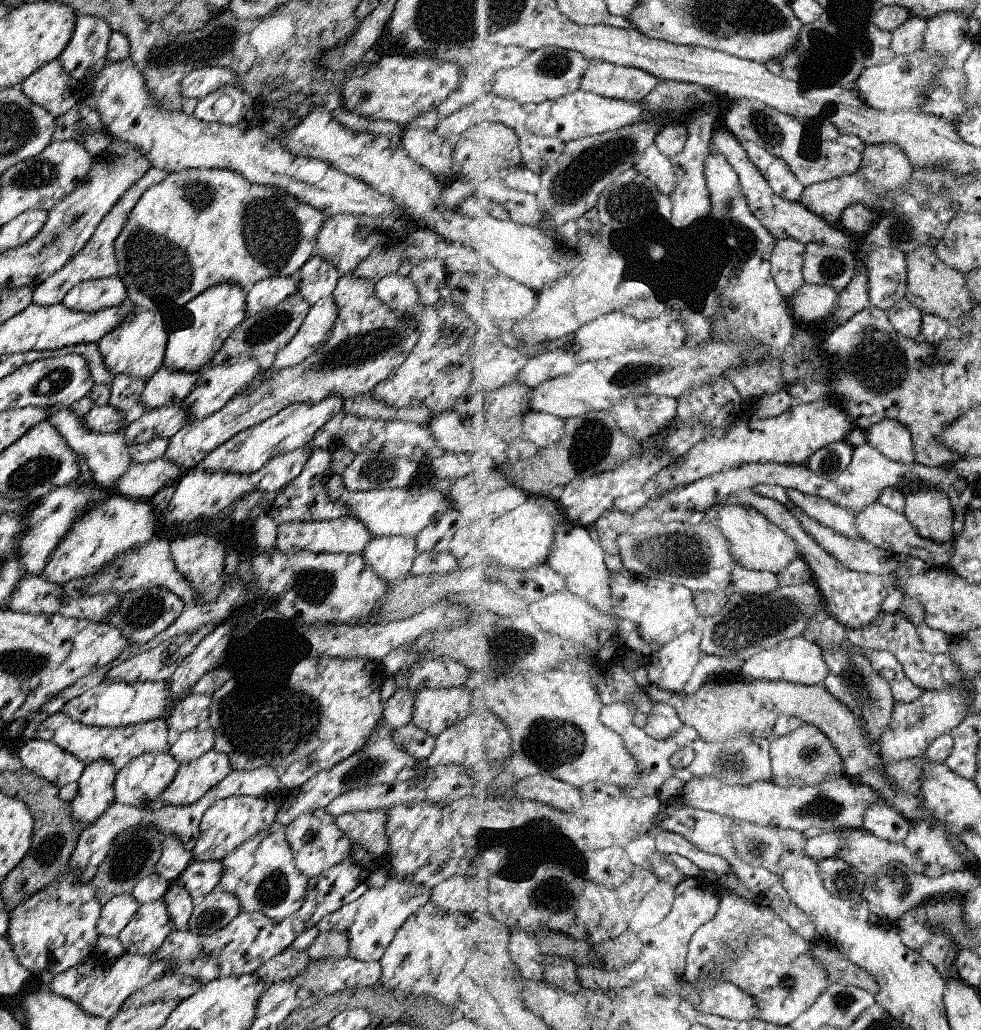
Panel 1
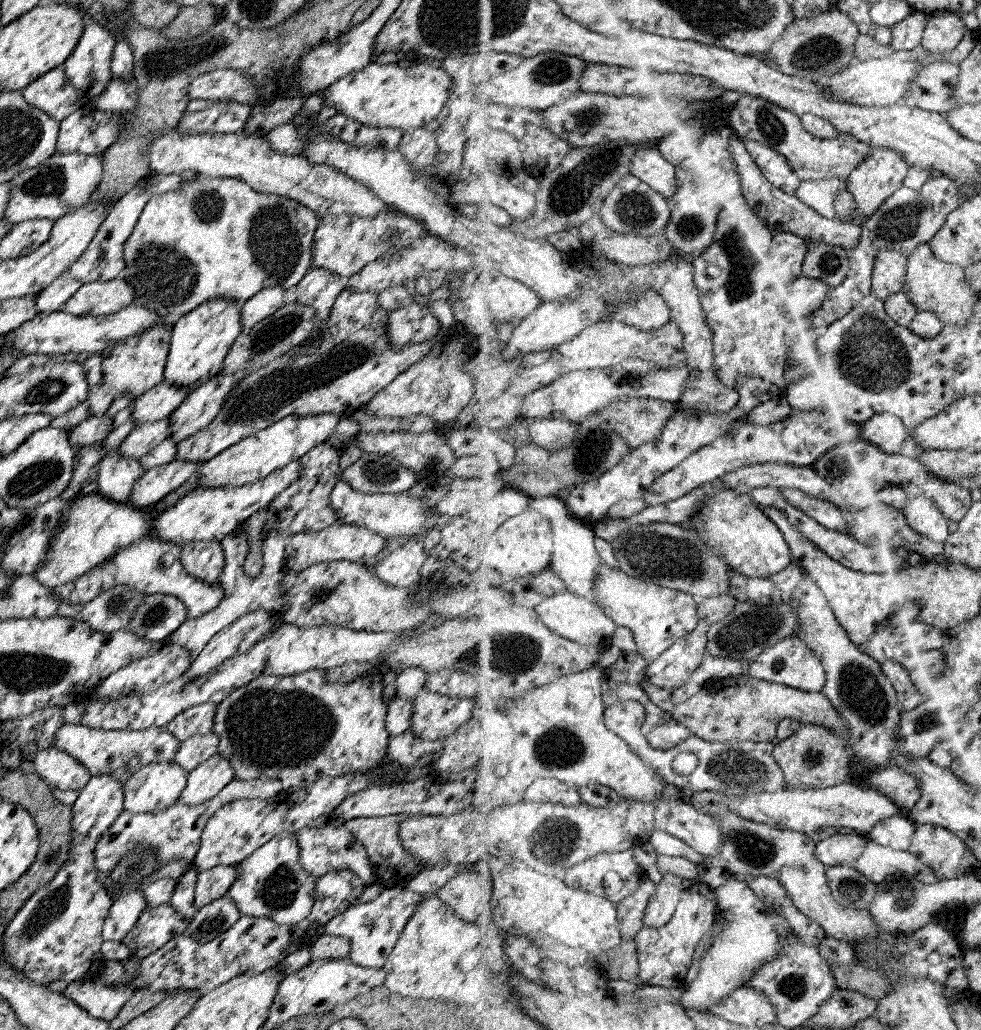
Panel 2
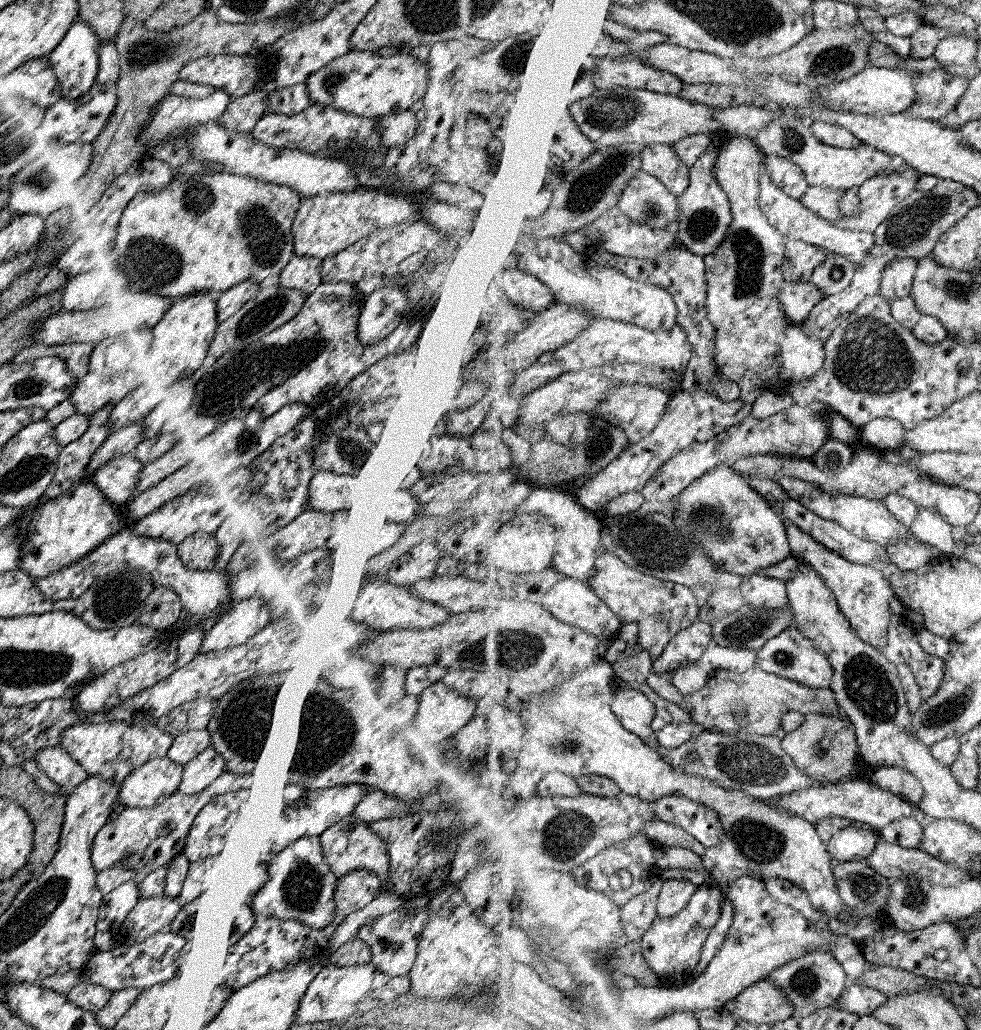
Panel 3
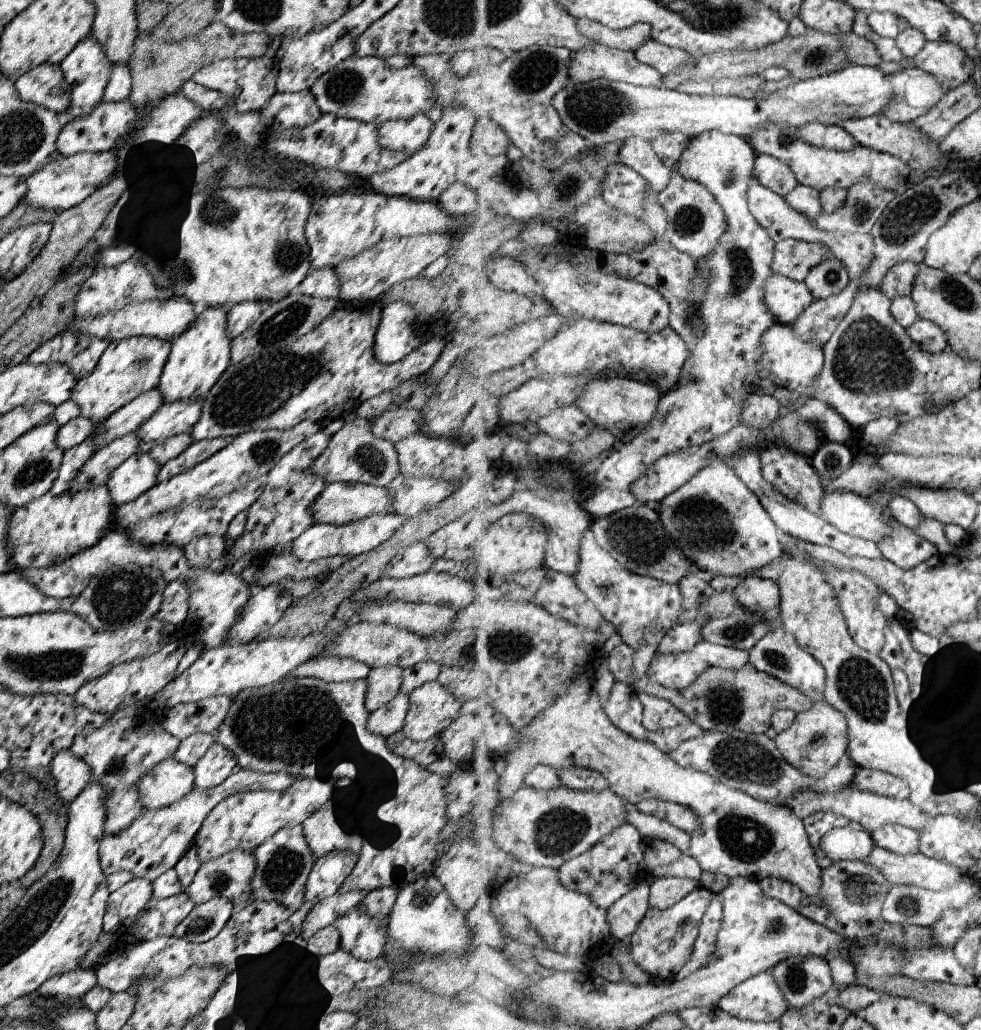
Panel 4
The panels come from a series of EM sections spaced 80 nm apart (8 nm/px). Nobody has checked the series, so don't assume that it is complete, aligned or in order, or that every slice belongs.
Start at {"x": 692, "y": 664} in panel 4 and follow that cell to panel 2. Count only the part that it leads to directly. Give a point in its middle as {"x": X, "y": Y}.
{"x": 713, "y": 667}

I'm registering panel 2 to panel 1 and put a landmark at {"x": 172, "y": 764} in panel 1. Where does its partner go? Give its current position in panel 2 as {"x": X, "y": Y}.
{"x": 175, "y": 770}

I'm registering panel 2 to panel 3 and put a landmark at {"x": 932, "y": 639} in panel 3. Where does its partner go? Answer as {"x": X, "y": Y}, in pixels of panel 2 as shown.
{"x": 920, "y": 634}

